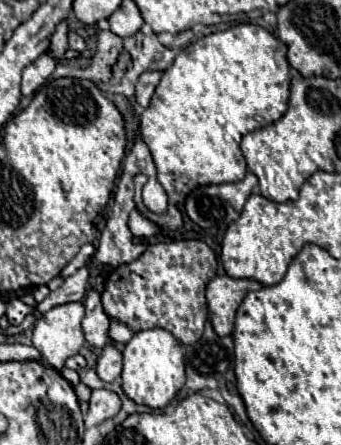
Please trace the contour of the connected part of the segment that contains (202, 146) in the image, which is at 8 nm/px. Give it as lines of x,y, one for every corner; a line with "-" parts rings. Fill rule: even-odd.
237,24
225,32
215,32
199,38
177,54
171,68
161,76
161,82
151,98
149,108
141,112
141,138
151,150
157,180
169,196
169,206
163,214
145,208
141,188
147,182
145,174
135,178
135,204
141,214
165,230
181,226
181,202
201,184
237,182
247,174
245,158
239,144
225,132
219,122
217,104
263,104
263,118
275,122
283,116
285,90
289,98
289,62
285,44
269,30
257,24
-
241,78
247,78
241,84
-
209,80
209,82
205,82

